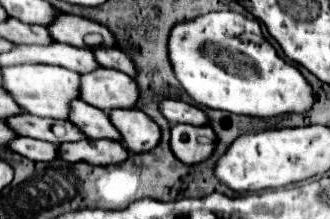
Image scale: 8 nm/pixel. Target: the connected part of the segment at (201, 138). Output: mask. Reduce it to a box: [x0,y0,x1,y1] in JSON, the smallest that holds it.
[169,124,215,164]

